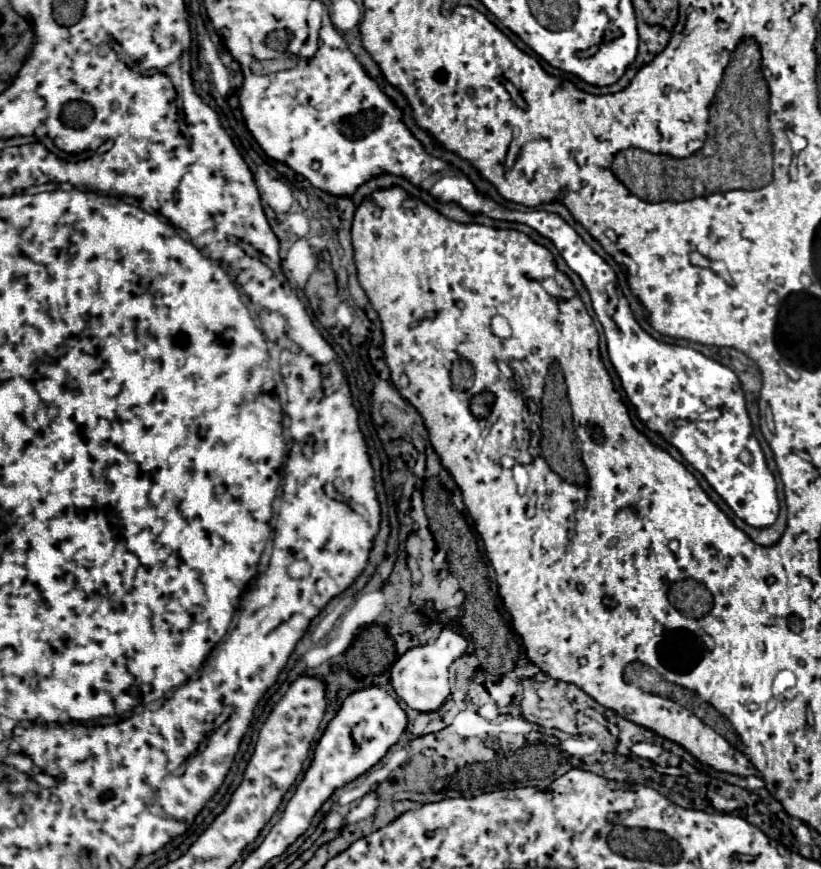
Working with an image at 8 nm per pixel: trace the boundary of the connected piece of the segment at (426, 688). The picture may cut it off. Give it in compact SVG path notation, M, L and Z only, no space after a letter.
M444 630L436 642L426 646L414 646L404 652L390 668L390 684L394 692L414 710L418 712L434 712L438 710L446 696L450 694L448 688L448 666L466 650L466 640L456 634L454 630Z

